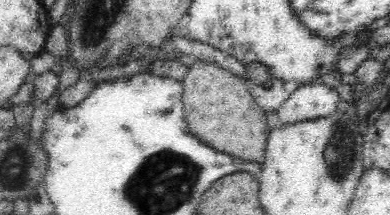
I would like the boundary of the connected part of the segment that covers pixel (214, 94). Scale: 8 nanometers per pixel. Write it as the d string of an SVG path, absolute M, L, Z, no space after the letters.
M198 59L188 67L182 84L185 121L189 123L189 131L193 131L191 135L197 135L197 139L213 145L213 149L221 153L262 165L269 132L267 113L257 105L244 79L233 75L227 68Z

